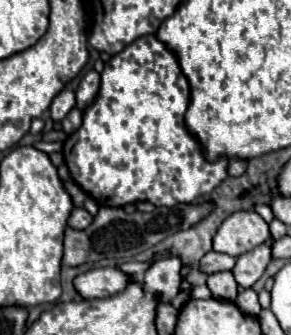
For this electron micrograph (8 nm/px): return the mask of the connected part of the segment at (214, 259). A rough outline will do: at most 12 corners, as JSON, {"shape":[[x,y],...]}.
{"shape":[[208,252],[200,260],[206,274],[232,270],[234,256]]}

